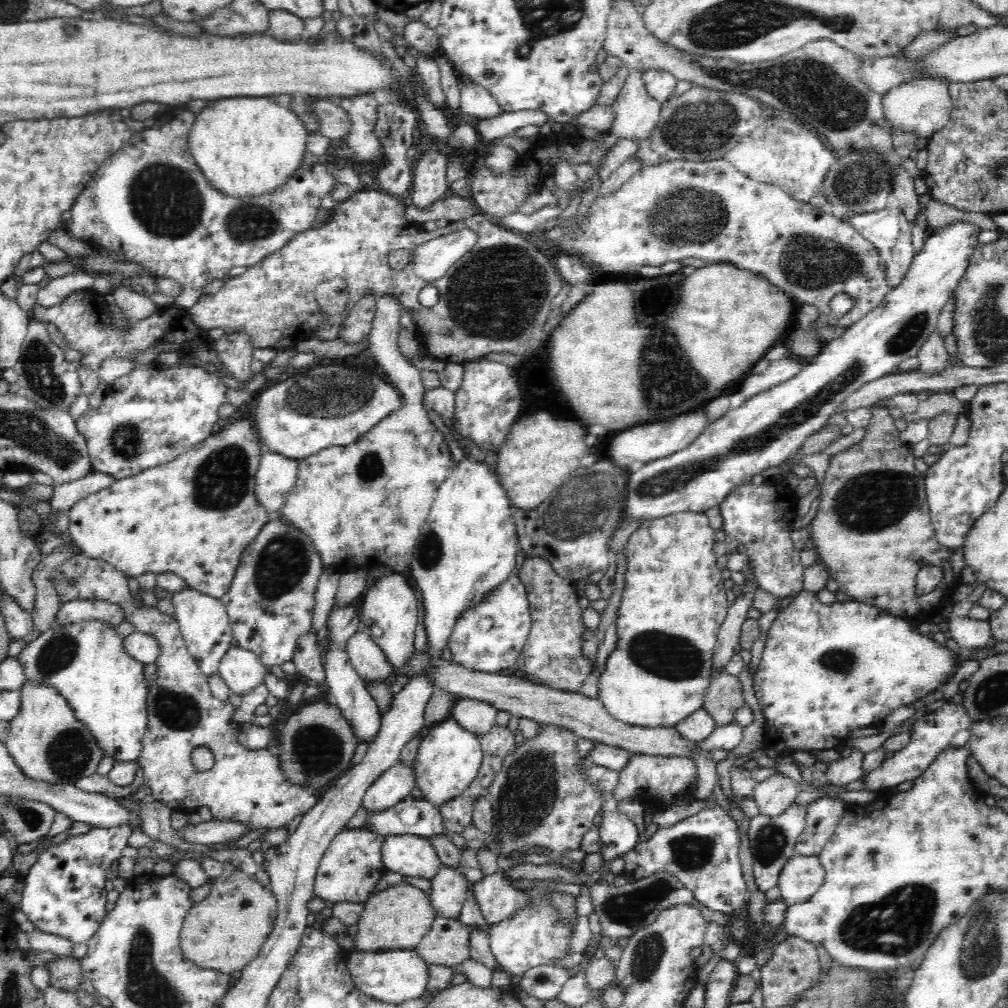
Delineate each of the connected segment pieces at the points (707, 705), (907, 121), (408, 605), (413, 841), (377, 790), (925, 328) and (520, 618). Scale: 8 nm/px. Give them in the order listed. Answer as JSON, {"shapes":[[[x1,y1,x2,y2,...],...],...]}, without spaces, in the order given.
{"shapes":[[[722,669,711,679,705,692,703,709,714,719,716,727,726,726,734,721,734,713,744,703,738,677]],[[918,78,882,96,884,118,892,129,902,129,912,133,916,139,931,136,940,131,950,120,953,104,949,95,949,83,940,79]],[[396,572,376,578,372,588,364,592,364,602,359,617,359,630,370,635,376,645,383,648,384,655,392,663,392,668,397,671,414,652,418,598,411,587,411,579]],[[389,835,381,844,386,871,432,880,442,864,429,839,415,835]],[[399,761,366,790,362,807,366,808,369,815,388,810,411,796,412,789,417,786,413,768,413,765,407,766]],[[956,221,929,233,922,249,913,256,912,264,909,265,901,284,889,292,884,303,849,326,840,338,827,342,822,352,808,366,800,369,796,376,752,395,738,408,728,410,719,420,706,426,686,448,650,461,636,472,629,473,626,486,626,522,634,520,648,523,679,512,705,513,706,510,719,506,736,487,750,483,752,476,762,474,763,470,768,470,771,466,779,466,792,457,810,435,826,424,852,392,858,391,871,380,895,372,902,360,917,356,930,334,937,330,937,320,942,308,953,297,959,281,967,272,966,264,971,259,976,244,979,244,980,230,980,226,976,224]],[[512,573,473,607,464,609,456,619,447,646,453,660,464,668,496,674,516,664,532,626,527,592,518,574]]]}

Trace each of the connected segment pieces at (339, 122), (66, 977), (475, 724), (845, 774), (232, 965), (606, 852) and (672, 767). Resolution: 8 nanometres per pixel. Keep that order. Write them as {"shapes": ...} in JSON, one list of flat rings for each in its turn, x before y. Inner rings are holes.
{"shapes":[[[311,99,310,104,314,105,314,113,319,117,320,134,332,142,345,140,352,130,350,115,332,99]],[[58,956,57,961,50,961,46,965,50,975,49,984,54,988,70,991,75,994,84,977,81,971,79,959,72,956]],[[458,698,452,707,450,718,480,738,482,735,488,734,495,725,498,711,491,704,480,700]],[[860,750,853,751,848,758,838,761,829,761,826,763,828,769,825,773,824,782,828,785,838,785,838,787,846,787,848,784,862,779,864,753]],[[224,864,223,867,222,874,212,880,213,886,209,896,196,903,184,917,179,937,185,960,206,969,231,975,236,970,241,971,260,954,264,942,272,932,277,916,277,905,276,898,272,895,272,888,260,884,256,875,250,876,230,864]],[[619,811,608,813,603,819,600,826,601,855,603,864,608,867,613,860,637,845,641,827]],[[635,753,627,767,619,771,619,787,612,794,616,801,622,802,626,798,638,796,643,799,644,808,653,806,656,811,673,804,684,804,696,787,697,769,691,758,649,756]]]}

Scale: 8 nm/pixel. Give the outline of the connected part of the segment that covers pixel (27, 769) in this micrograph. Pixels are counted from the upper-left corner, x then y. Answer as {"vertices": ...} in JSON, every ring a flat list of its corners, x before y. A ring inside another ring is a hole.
{"vertices":[[25,681,20,693,20,710,10,720,10,732,3,741,13,762,31,780,51,784,72,784,98,771,103,750,87,725,80,723,59,689,44,681]]}

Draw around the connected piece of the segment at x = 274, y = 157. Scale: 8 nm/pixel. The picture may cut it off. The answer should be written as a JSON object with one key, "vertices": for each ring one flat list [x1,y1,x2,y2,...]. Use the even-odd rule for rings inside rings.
{"vertices":[[236,97,236,98,225,98,218,99,215,101,209,101,207,105,200,111,198,115,195,115,195,121,190,129,188,135,188,148,192,153,196,164,199,165,200,170,204,173,204,176,210,181,212,185,215,185,217,189,223,193,227,193,228,196,233,197,249,197,249,196,260,196,261,193,272,192,277,185,284,184,296,172,297,168,302,165,302,159,306,152,305,144,307,139,307,130,301,123,301,120,296,116,295,112,284,108,283,105,278,104,275,100,273,101,269,97]]}

